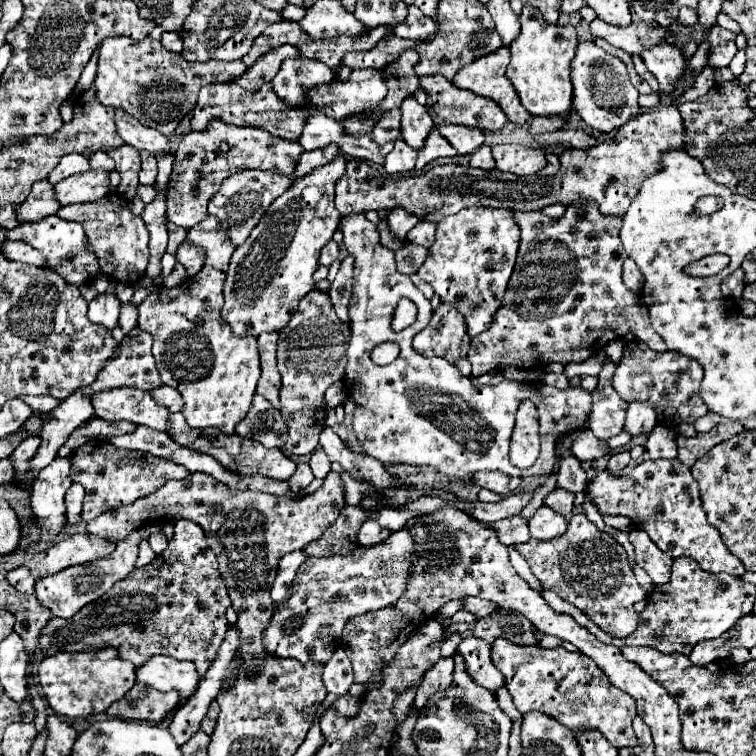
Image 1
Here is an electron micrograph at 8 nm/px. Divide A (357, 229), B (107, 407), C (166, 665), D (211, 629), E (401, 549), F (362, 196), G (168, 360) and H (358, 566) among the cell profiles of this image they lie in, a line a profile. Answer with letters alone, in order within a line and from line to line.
A
B
C
D
E H
F
G

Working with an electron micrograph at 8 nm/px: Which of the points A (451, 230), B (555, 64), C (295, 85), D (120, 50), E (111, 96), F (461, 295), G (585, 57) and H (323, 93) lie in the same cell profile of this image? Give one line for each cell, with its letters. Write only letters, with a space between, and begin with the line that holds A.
A F
B
C
D E
G
H

